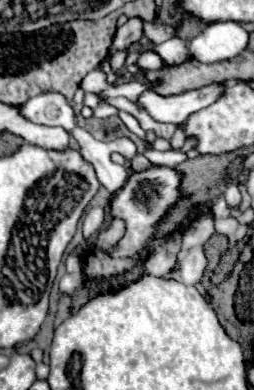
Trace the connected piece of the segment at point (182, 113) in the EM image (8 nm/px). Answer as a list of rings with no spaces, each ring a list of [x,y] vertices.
[[[209,84],[197,90],[189,90],[189,92],[167,96],[167,98],[149,90],[141,94],[141,100],[137,100],[137,104],[157,122],[181,124],[183,120],[187,120],[189,114],[213,104],[217,96],[221,94],[223,94],[221,84]]]

